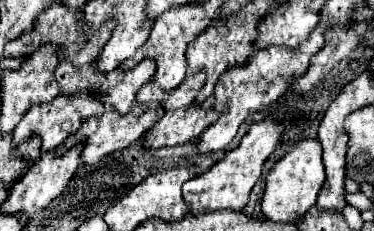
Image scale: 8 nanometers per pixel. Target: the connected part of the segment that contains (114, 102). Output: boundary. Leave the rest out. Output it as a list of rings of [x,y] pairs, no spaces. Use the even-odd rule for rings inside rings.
[[[144,58],[132,70],[108,72],[104,78],[104,84],[100,88],[100,98],[106,102],[106,106],[112,106],[126,114],[126,112],[130,112],[130,108],[136,100],[136,92],[148,80],[152,80],[154,72],[156,72],[156,64],[150,58]]]

